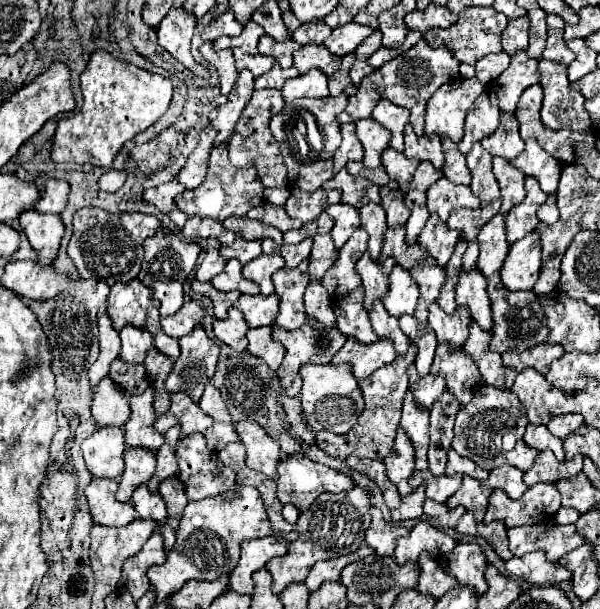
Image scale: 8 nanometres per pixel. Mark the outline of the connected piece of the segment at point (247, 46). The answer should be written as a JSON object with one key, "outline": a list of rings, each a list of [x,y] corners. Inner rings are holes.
{"outline":[[[249,21],[249,23],[245,25],[243,33],[241,33],[239,37],[233,37],[233,39],[231,39],[231,47],[239,47],[239,49],[243,49],[245,53],[255,55],[255,53],[257,53],[257,41],[259,41],[259,37],[261,37],[263,33],[265,33],[263,27],[257,27],[255,21]]]}

